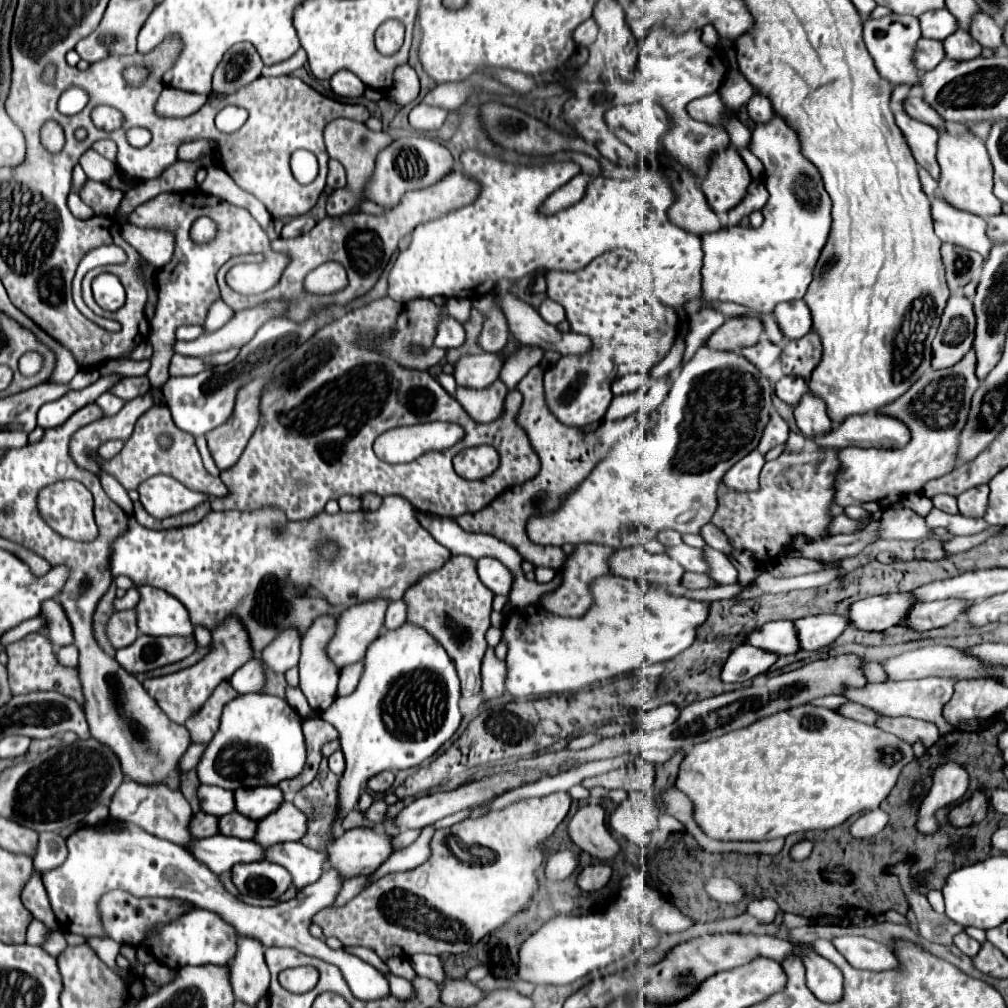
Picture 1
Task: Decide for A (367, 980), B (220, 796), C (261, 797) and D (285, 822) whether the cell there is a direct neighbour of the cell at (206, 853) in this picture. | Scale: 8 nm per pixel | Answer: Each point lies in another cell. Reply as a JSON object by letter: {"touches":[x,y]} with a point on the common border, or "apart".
{"A":{"touches":[202,862]},"B":"apart","C":"apart","D":{"touches":[259,844]}}

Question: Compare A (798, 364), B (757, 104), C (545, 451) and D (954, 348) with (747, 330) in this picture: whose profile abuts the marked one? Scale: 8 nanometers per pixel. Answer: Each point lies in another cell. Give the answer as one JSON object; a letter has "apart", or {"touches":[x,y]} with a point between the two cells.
{"A":"apart","B":"apart","C":"apart","D":"apart"}

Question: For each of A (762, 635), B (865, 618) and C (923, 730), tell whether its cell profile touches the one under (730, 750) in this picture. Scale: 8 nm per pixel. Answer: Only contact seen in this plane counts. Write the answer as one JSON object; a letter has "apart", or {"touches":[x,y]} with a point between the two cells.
{"A":"apart","B":"apart","C":{"touches":[894,734]}}

